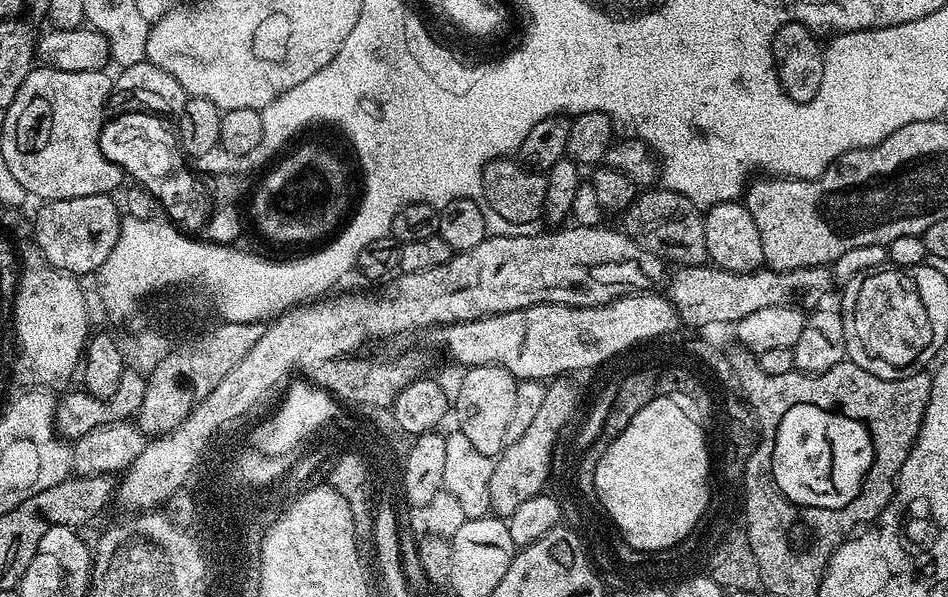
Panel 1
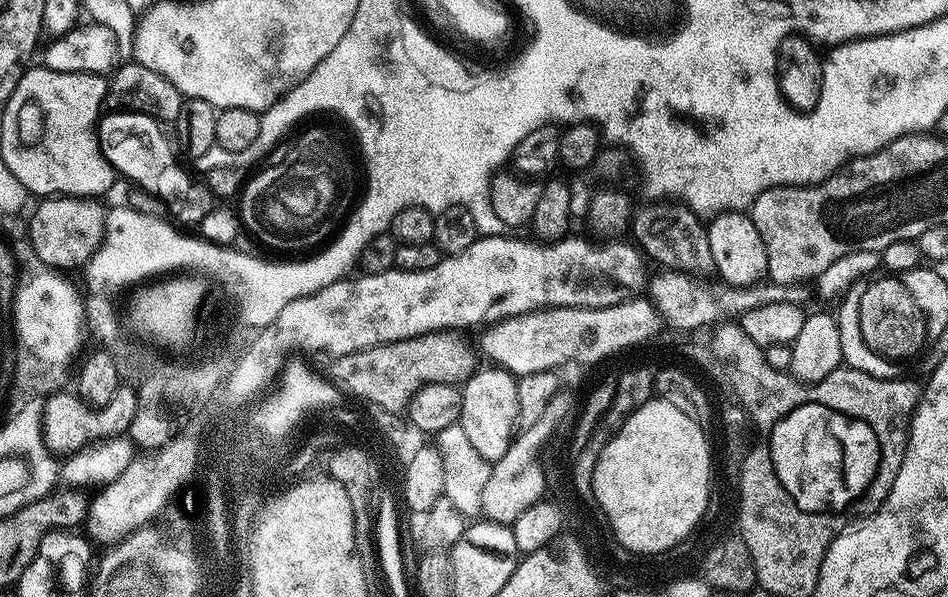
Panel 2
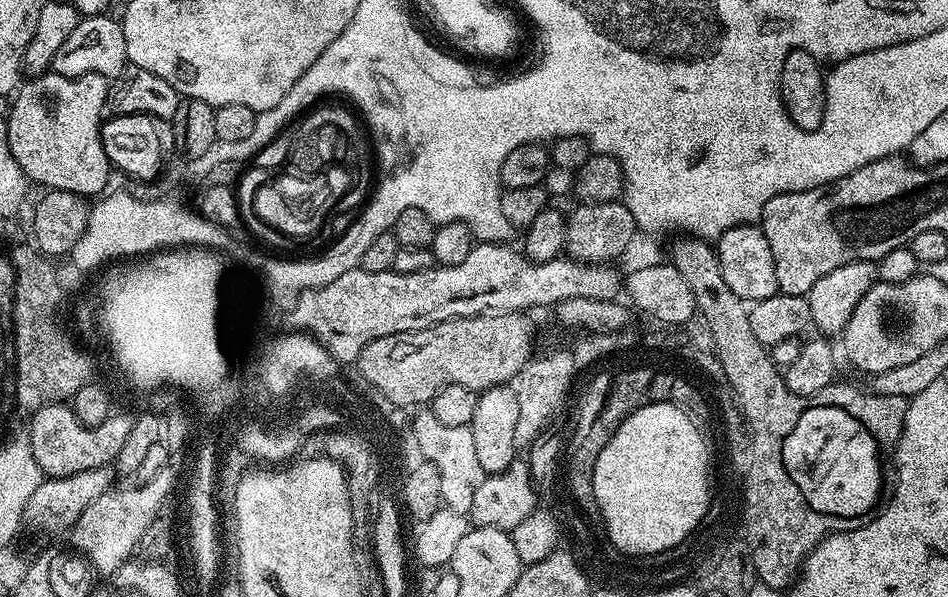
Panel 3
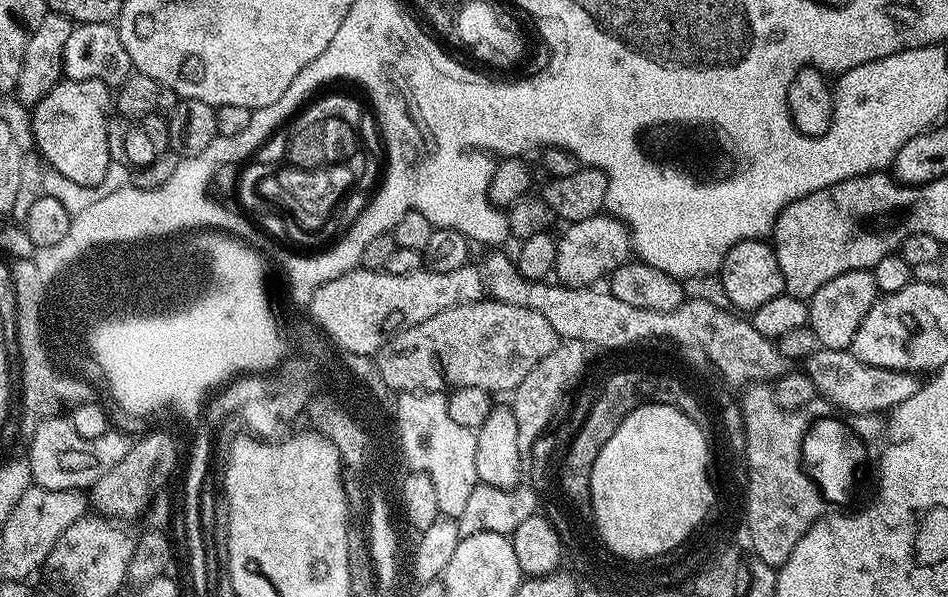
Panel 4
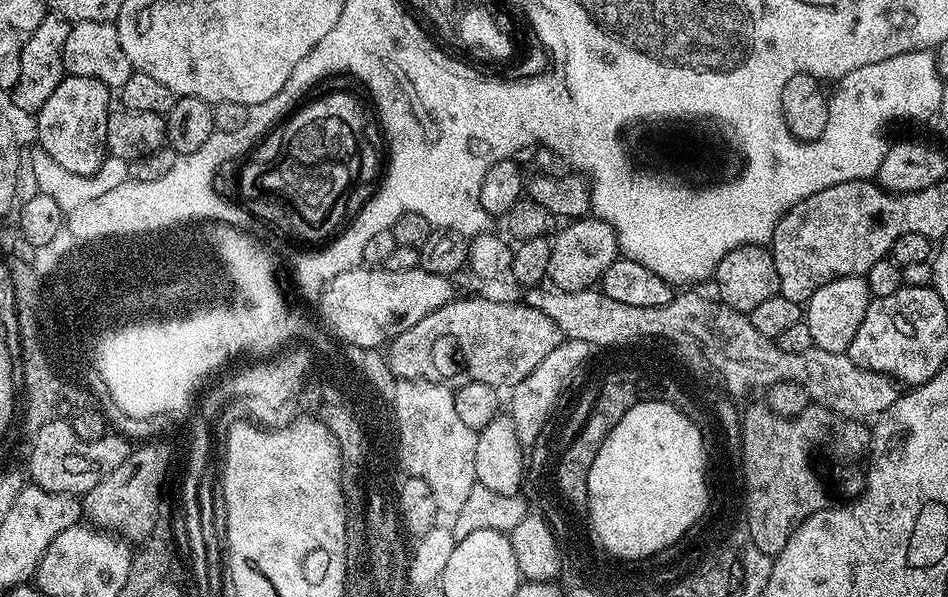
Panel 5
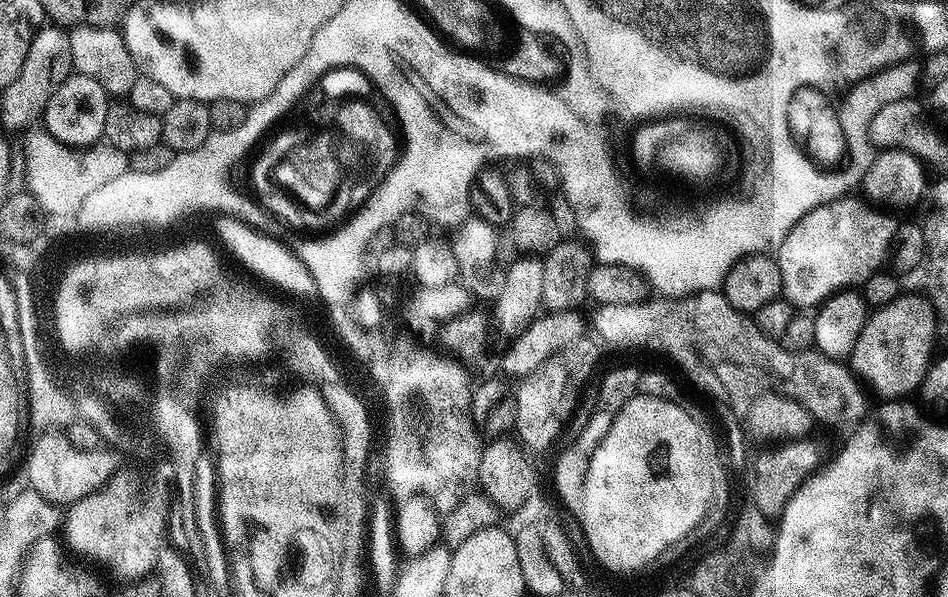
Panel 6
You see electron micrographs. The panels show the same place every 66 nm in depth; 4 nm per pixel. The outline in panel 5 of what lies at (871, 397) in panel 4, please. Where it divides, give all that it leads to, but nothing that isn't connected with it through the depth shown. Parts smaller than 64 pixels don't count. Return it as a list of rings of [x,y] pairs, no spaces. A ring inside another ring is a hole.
[[[813,346],[805,353],[806,370],[802,370],[802,376],[806,372],[806,380],[802,380],[802,390],[806,390],[813,405],[829,408],[845,421],[864,419],[867,421],[869,418],[875,418],[890,406],[894,406],[894,402],[900,397],[901,385],[892,377],[858,366],[843,352],[831,352]]]

